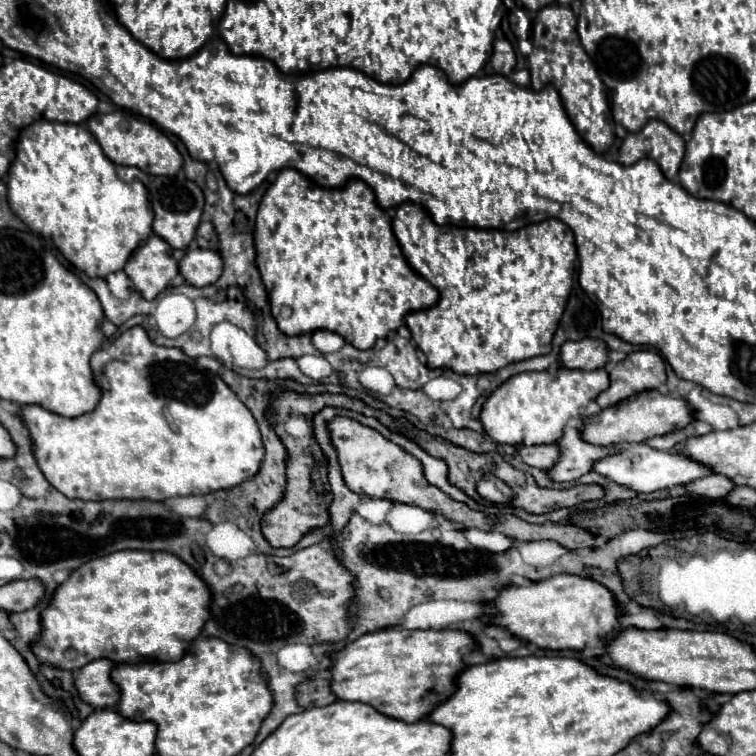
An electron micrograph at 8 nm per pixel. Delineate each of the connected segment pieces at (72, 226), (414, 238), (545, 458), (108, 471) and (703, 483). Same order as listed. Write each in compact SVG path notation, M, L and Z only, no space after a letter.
M39 119L33 121L31 125L23 127L19 131L19 137L15 141L15 159L9 167L9 181L7 181L7 201L11 211L35 233L51 239L57 249L63 253L63 257L73 263L77 269L81 269L83 273L87 273L89 277L107 277L113 271L119 271L121 265L125 265L125 257L129 257L129 253L133 253L133 249L137 249L137 245L141 245L141 241L145 241L145 237L151 235L149 225L153 223L153 209L149 209L149 199L147 199L147 183L149 183L149 175L143 173L137 167L123 167L117 165L113 161L109 161L105 157L105 153L101 151L101 147L97 145L95 137L89 133L89 129L85 125L77 125L77 123L57 123L57 121L47 121L47 119Z
M403 203L397 207L395 211L395 219L397 223L395 225L403 225L403 227L393 227L393 233L399 241L399 247L407 259L407 263L423 277L427 279L437 291L439 291L439 303L429 307L429 309L423 309L423 311L417 311L417 313L409 313L407 319L405 319L405 325L409 327L411 331L411 339L413 343L423 351L425 355L425 361L427 361L427 367L431 369L451 369L459 375L481 375L481 373L495 373L497 369L509 365L509 363L517 363L517 361L525 361L525 359L531 359L531 357L537 357L537 355L547 355L551 351L551 339L553 339L553 333L559 325L559 319L565 311L565 305L567 305L567 299L569 299L569 293L571 293L571 285L573 285L573 273L575 273L575 259L577 259L577 247L575 247L575 235L573 231L559 219L545 219L541 223L531 223L531 225L525 225L523 229L519 231L499 231L499 229L475 229L475 227L469 227L469 229L459 229L455 225L435 225L431 221L431 217L427 215L427 211L415 203Z
M519 445L515 447L517 457L537 469L549 469L549 465L553 465L553 461L557 461L557 445Z
M131 327L131 329L123 331L119 337L115 337L109 343L109 347L99 349L97 353L93 353L91 369L93 369L95 383L101 389L101 399L99 399L99 403L97 403L97 407L93 411L89 411L89 413L85 413L81 417L71 417L71 419L55 415L55 413L49 413L47 409L43 409L39 405L21 405L19 411L17 411L17 415L21 417L21 421L25 423L25 427L29 431L33 457L35 457L39 469L43 471L45 479L57 491L67 495L69 499L89 499L89 501L103 501L103 499L149 499L149 501L161 501L161 499L169 499L169 497L177 497L177 495L179 497L185 497L185 495L207 495L209 491L213 493L213 491L229 489L229 487L239 485L241 481L247 481L261 467L261 457L265 455L261 433L257 429L257 423L255 423L253 415L239 401L239 397L227 387L227 383L217 373L199 367L181 349L169 349L169 347L159 347L159 345L151 343L143 327Z
M707 475L707 477L695 479L685 485L685 489L691 495L707 497L707 499L723 499L725 493L729 493L729 489L733 489L733 487L735 487L733 481L729 481L727 477L721 477L721 475Z

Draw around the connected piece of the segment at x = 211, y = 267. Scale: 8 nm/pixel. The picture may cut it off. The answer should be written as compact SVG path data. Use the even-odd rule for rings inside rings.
M191 247L179 261L179 273L181 277L195 287L205 287L215 283L221 277L223 261L217 251Z

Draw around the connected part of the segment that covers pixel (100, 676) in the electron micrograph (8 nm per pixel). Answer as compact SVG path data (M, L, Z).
M91 661L75 673L75 689L87 705L95 709L109 709L117 703L119 693L109 677L113 667L113 661Z

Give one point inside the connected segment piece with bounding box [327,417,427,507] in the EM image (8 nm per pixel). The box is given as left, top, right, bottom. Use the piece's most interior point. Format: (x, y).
(370, 465)

